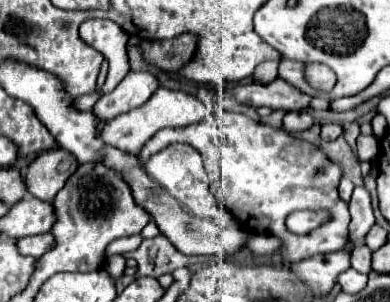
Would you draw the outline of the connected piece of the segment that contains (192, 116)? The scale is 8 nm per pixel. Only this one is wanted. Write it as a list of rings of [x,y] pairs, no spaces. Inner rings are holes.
[[[160,87],[152,97],[150,101],[146,101],[146,105],[138,107],[138,109],[132,109],[128,113],[122,113],[114,119],[110,119],[104,129],[102,129],[102,139],[118,149],[124,149],[128,153],[140,153],[142,145],[160,129],[164,127],[186,127],[186,125],[192,125],[192,123],[198,123],[202,121],[206,115],[206,107],[190,93],[186,91],[174,91],[174,89],[166,89],[166,87]]]

